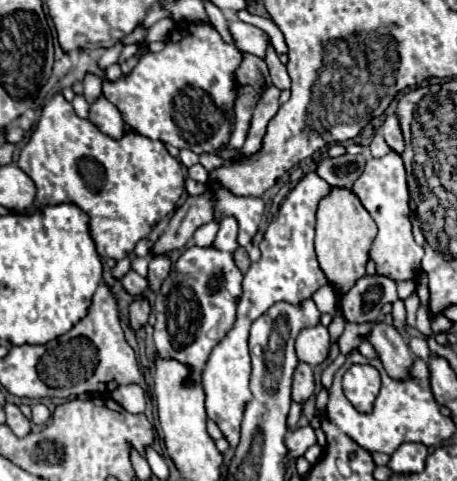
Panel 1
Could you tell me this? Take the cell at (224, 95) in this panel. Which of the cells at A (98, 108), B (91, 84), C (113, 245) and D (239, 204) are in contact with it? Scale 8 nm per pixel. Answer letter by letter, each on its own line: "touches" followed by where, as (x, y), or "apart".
A: touches (118, 110)
B: touches (101, 87)
C: touches (147, 136)
D: apart

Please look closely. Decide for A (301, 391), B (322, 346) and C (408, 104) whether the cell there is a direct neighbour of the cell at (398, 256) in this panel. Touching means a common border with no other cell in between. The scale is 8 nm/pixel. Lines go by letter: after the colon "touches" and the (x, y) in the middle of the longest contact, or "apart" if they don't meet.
A: apart
B: apart
C: touches (405, 171)

